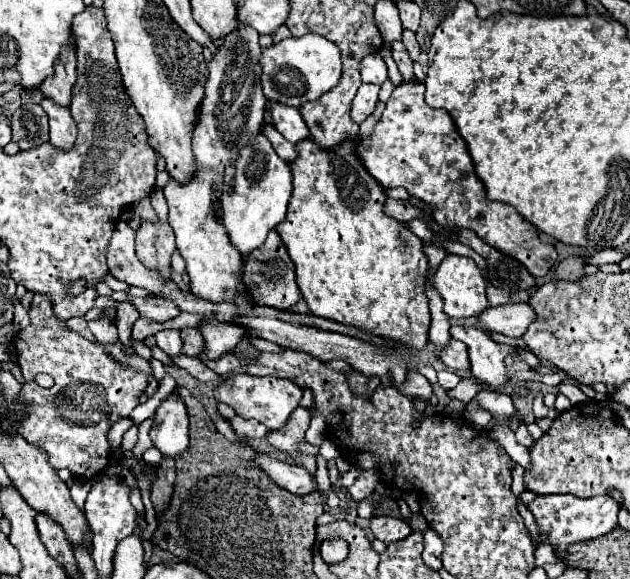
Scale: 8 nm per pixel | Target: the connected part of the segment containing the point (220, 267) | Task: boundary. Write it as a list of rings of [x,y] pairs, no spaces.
[[[239,24],[235,32],[223,38],[219,52],[209,62],[209,78],[205,86],[205,98],[197,114],[197,124],[193,132],[193,152],[197,174],[195,178],[181,186],[169,180],[163,194],[169,206],[169,224],[177,236],[177,248],[187,262],[187,274],[191,278],[191,292],[209,302],[231,300],[239,310],[251,310],[253,304],[247,300],[247,290],[237,290],[241,254],[229,242],[223,224],[213,214],[213,190],[221,196],[223,172],[229,160],[237,158],[239,148],[243,148],[253,134],[263,126],[265,96],[261,90],[261,46],[259,34],[245,24]]]

